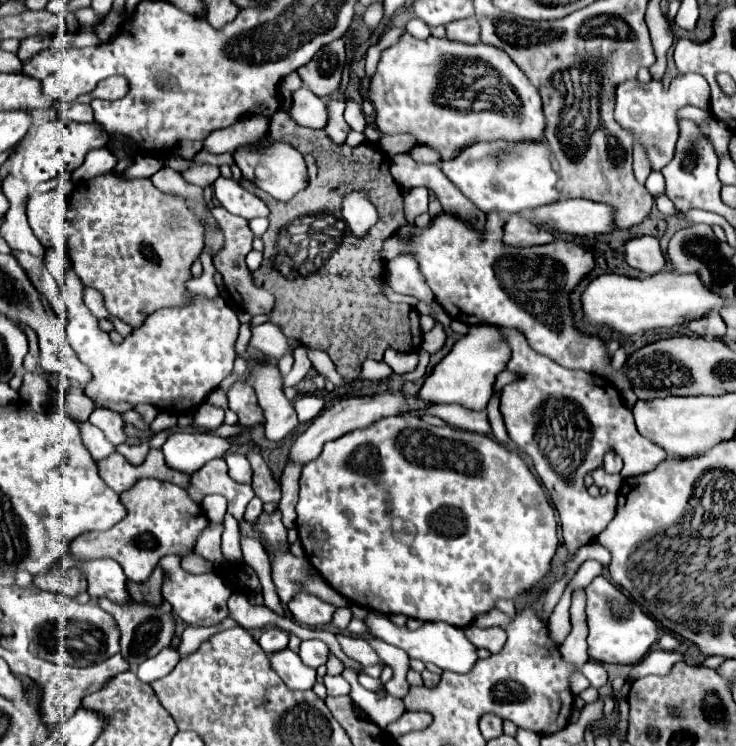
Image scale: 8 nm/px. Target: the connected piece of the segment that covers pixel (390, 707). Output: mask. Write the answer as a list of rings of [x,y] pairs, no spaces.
[[[347,666],[341,676],[351,684],[351,698],[353,698],[353,702],[359,708],[363,708],[369,714],[369,720],[375,722],[379,728],[385,728],[391,720],[397,720],[405,712],[403,702],[399,698],[393,698],[393,696],[379,698],[379,696],[375,696],[375,692],[365,690],[357,682],[357,672],[353,668]]]

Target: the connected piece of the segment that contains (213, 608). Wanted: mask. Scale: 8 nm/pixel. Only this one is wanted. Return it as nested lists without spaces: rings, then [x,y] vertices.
[[[175,554],[163,556],[159,566],[167,572],[167,580],[163,582],[163,598],[173,606],[173,612],[189,626],[213,626],[227,618],[227,600],[233,594],[227,588],[217,572],[211,574],[187,574],[180,566],[181,558]]]

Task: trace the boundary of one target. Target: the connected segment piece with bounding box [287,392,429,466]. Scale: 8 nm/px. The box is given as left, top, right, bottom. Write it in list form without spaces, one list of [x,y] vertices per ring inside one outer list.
[[[379,392],[379,394],[373,394],[373,396],[351,396],[351,398],[343,398],[339,400],[337,404],[331,404],[327,406],[313,422],[311,426],[301,434],[297,436],[295,444],[291,446],[289,450],[289,458],[287,462],[295,462],[297,466],[305,466],[309,464],[311,460],[315,460],[319,454],[321,454],[321,448],[327,440],[335,440],[339,436],[343,436],[345,432],[351,432],[355,428],[363,428],[367,424],[373,424],[375,420],[383,418],[383,416],[397,416],[397,414],[407,414],[415,408],[427,408],[429,404],[421,402],[421,400],[415,400],[415,396],[407,396],[407,394],[399,394],[399,392]]]

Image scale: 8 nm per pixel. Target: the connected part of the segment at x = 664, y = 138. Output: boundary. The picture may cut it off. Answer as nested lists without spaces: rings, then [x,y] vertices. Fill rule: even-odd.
[[[695,73],[679,75],[667,90],[663,88],[661,80],[651,80],[647,84],[641,84],[639,80],[625,80],[617,86],[615,120],[619,120],[619,126],[633,132],[633,140],[645,148],[651,168],[657,172],[663,170],[673,158],[675,140],[679,136],[677,108],[685,104],[709,108],[709,84],[703,80],[703,76]]]

